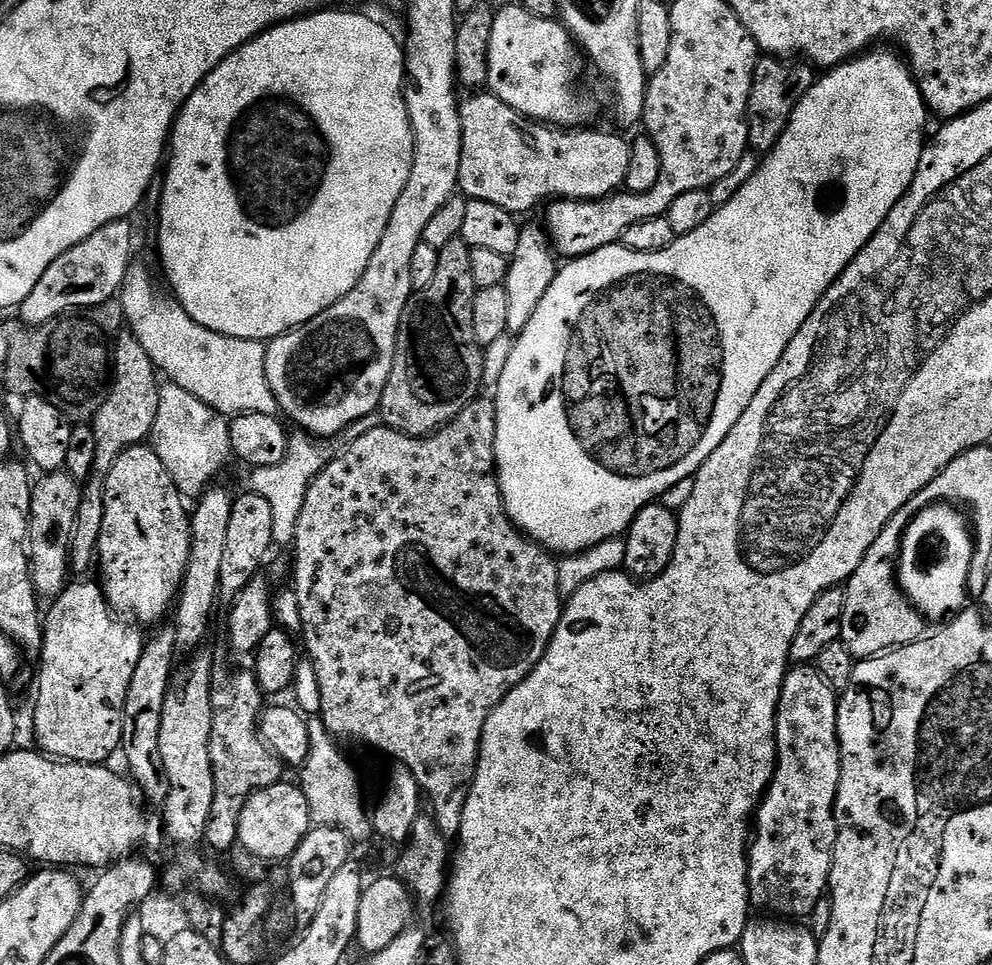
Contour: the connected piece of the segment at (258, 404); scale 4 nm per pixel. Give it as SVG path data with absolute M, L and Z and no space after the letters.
M139 262L129 264L118 293L124 324L131 336L142 342L157 373L227 418L244 412L277 415L280 407L266 382L265 345L259 340L230 338L194 322L180 301L168 296L156 289L151 274Z

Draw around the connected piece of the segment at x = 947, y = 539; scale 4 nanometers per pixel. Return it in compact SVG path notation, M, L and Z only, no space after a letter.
M948 502L932 504L912 519L900 540L896 575L901 590L925 621L944 622L969 607L968 579L973 551L974 532L969 517L959 507Z

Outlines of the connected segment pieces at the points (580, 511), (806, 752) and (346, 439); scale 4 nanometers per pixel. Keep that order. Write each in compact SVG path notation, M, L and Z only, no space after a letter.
M872 50L867 54L857 55L853 59L845 60L838 67L825 71L813 84L812 89L804 95L802 102L798 102L798 106L794 106L794 114L790 114L790 123L786 126L782 138L778 138L776 145L757 163L751 178L736 191L734 198L730 198L730 202L719 205L713 211L712 216L708 217L706 222L702 226L698 226L692 233L677 236L675 242L669 248L657 252L635 252L620 244L611 244L602 250L594 250L590 254L579 256L577 260L569 260L557 271L550 290L546 290L542 302L538 302L530 322L526 322L524 329L515 337L510 362L506 362L506 370L502 370L502 378L494 390L496 402L496 474L500 477L500 493L504 499L504 509L508 511L508 517L516 523L517 528L525 536L532 537L537 544L547 548L553 554L585 552L590 546L598 546L598 542L623 537L627 533L628 527L634 522L638 510L642 510L647 504L659 501L664 493L670 490L670 486L674 486L683 480L693 479L698 469L706 462L706 458L710 458L710 454L714 454L714 450L718 450L718 446L722 446L726 434L730 434L730 430L734 430L734 422L738 422L738 418L742 418L746 406L750 406L754 394L758 394L758 386L762 386L762 382L766 382L766 378L770 378L770 370L774 370L774 366L778 366L786 346L790 346L794 334L798 334L798 330L802 330L806 318L810 318L814 306L818 306L820 299L828 293L829 286L843 274L846 266L850 266L853 258L868 245L870 238L874 238L874 234L880 229L882 222L886 222L890 210L894 210L894 206L898 206L901 198L908 193L914 182L914 174L918 170L918 162L922 158L926 147L924 127L928 124L930 113L928 105L924 103L920 93L920 85L912 77L912 70L907 63L899 55L896 57L892 52L876 51Z
M792 666L784 675L782 694L776 711L776 773L770 786L764 792L764 799L756 810L754 817L754 835L750 840L748 850L748 899L753 909L761 908L761 913L771 914L776 918L808 918L811 917L814 906L825 899L829 891L828 879L832 869L832 859L836 849L836 795L840 781L840 739L838 738L838 693L832 689L830 682L822 678L815 666Z
M375 411L350 422L350 426L346 426L337 436L317 438L308 435L303 430L293 431L288 438L287 461L278 466L257 468L251 473L253 475L252 484L250 484L251 491L266 499L273 511L274 538L272 541L275 545L279 547L288 545L289 547L295 541L298 515L301 514L306 491L309 490L312 479L322 470L326 470L329 460L347 448L350 442L362 438L362 434L370 434L370 430L381 427L381 424L379 411Z

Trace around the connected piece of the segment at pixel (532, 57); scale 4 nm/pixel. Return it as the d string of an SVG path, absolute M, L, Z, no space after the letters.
M522 6L499 9L496 12L494 30L488 43L486 88L499 100L506 102L506 106L521 112L529 120L539 120L549 126L569 130L586 128L597 123L595 120L600 112L600 104L590 93L584 92L583 86L580 85L580 79L584 76L584 64L586 68L585 57L559 19L534 18L534 14L530 14Z

